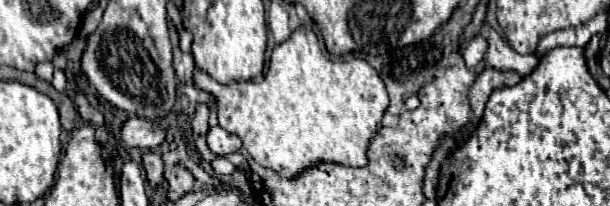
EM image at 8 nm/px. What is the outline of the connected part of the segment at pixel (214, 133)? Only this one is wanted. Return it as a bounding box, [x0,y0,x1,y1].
[208,126,242,154]

